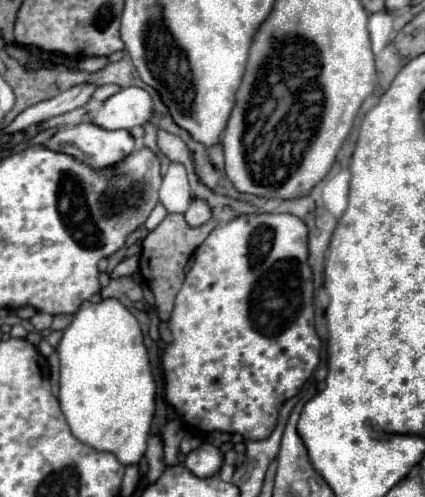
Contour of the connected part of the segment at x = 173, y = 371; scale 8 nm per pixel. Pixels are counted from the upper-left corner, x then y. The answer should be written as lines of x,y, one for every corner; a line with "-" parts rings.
291,213
241,215
229,221
225,227
213,229
209,237
197,247
193,261
195,263
189,269
181,291
177,293
175,307
169,319
169,331
173,335
173,341
171,345
167,345
163,353
163,373
165,373
165,393
167,393
165,397
181,413
183,421
195,427
195,431
201,435
207,435
211,431
225,431
225,433
241,433
245,439
251,441
265,439
275,429
279,407
283,405
283,401
297,395
297,391
311,377
313,369
319,363
321,339
317,337
313,327
313,273
307,263
307,225

